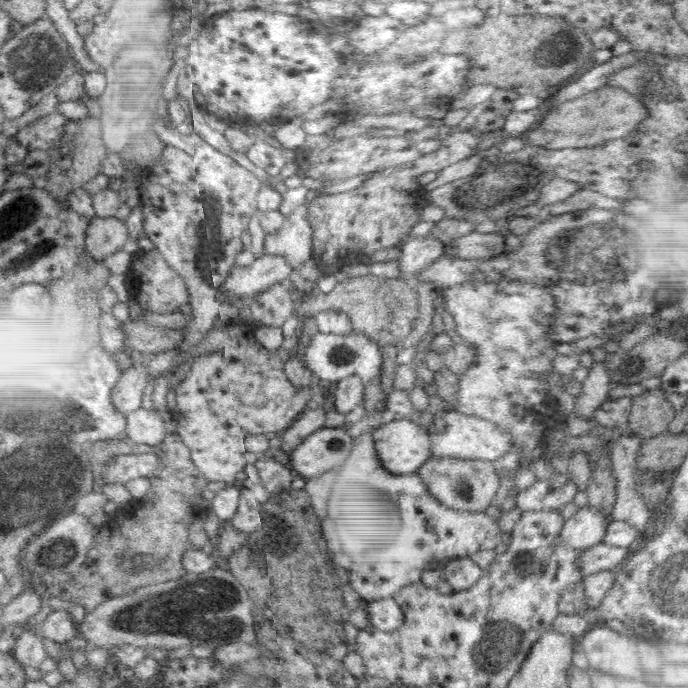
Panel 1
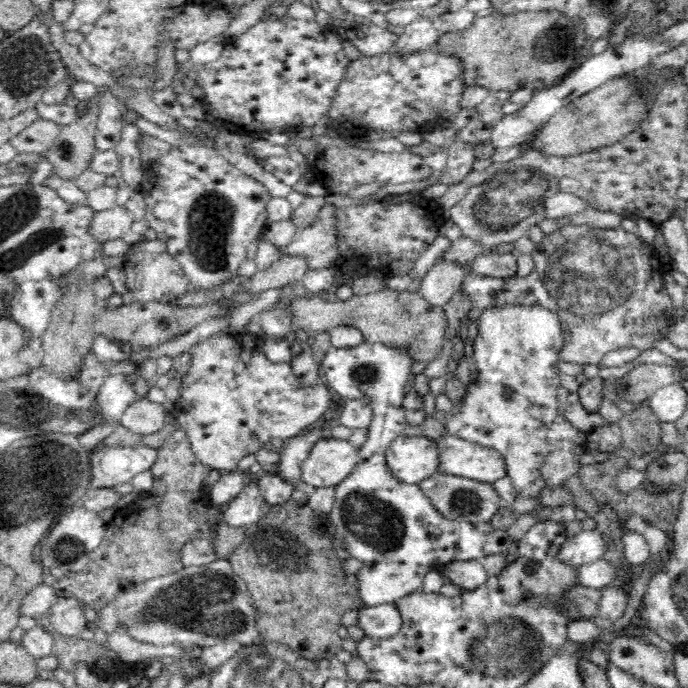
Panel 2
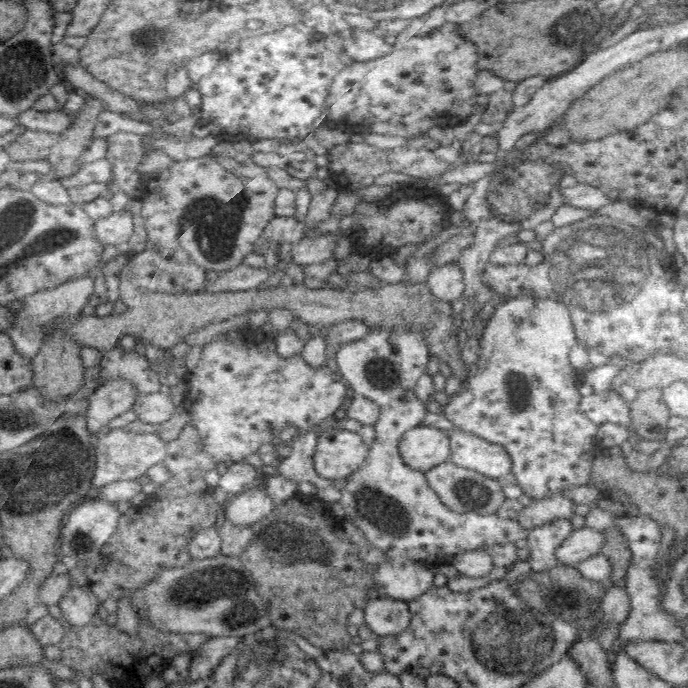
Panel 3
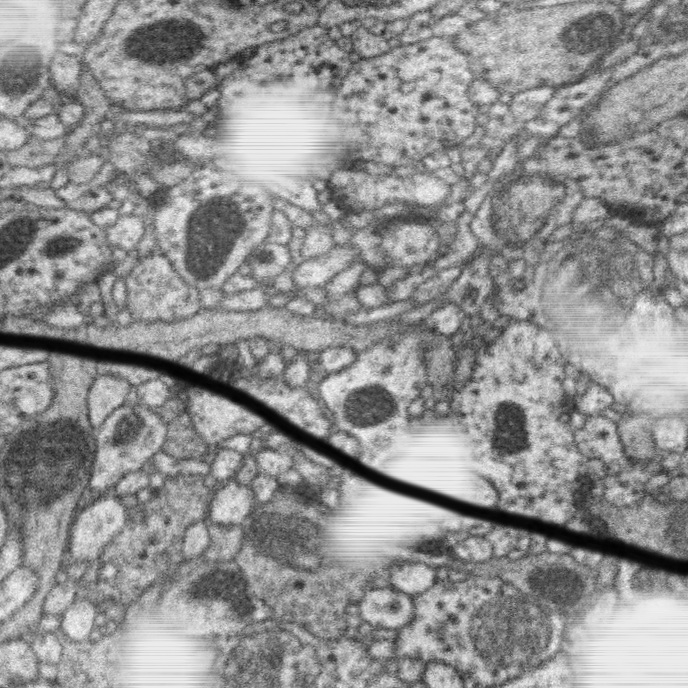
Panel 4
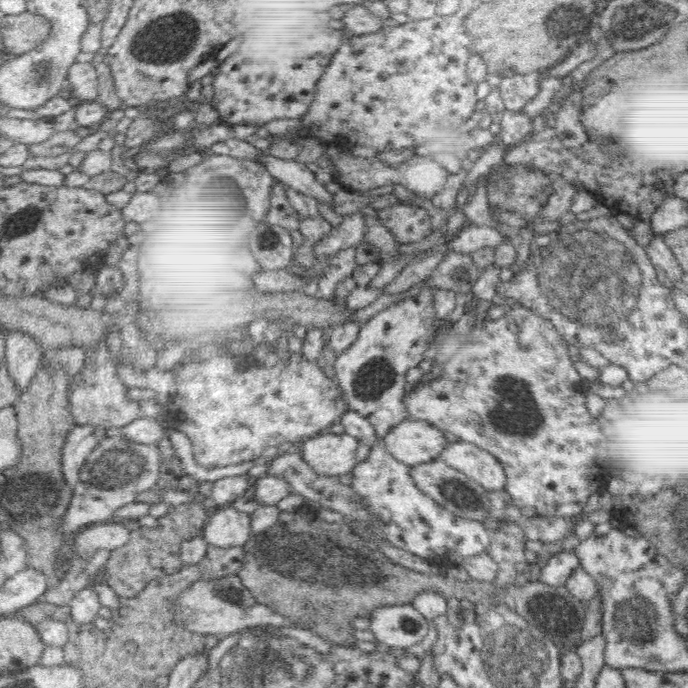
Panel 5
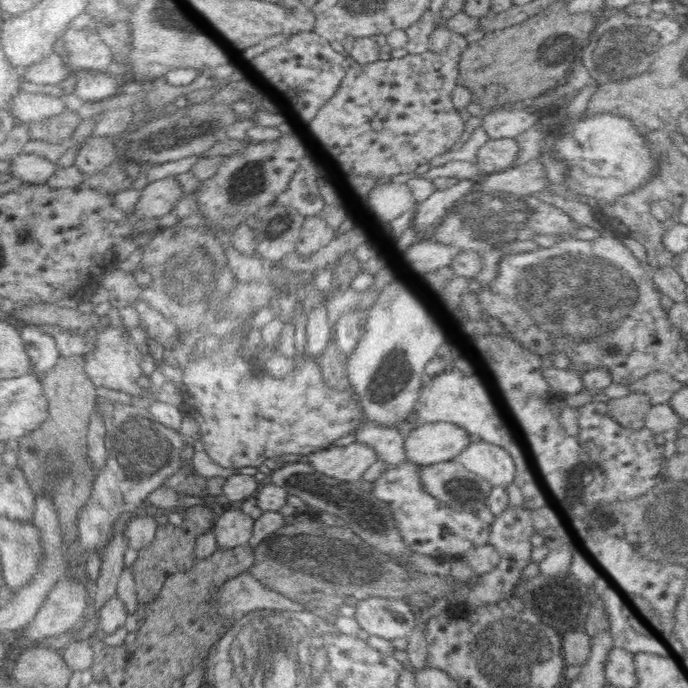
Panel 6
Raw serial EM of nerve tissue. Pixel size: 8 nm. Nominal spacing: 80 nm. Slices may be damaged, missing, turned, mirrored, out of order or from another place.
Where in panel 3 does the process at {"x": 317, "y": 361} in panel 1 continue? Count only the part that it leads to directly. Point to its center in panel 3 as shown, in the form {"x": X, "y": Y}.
{"x": 401, "y": 516}

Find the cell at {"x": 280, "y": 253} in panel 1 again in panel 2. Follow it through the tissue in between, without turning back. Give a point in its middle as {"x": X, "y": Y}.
{"x": 316, "y": 243}

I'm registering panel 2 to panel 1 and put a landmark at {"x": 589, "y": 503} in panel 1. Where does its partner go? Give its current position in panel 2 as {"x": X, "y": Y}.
{"x": 594, "y": 518}

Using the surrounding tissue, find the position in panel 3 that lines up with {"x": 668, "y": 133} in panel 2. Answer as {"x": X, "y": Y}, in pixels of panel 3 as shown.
{"x": 676, "y": 124}

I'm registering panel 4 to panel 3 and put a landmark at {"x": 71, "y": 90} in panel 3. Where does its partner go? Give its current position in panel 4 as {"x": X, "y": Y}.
{"x": 69, "y": 96}

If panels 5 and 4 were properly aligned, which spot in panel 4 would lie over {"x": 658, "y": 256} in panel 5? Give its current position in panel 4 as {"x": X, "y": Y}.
{"x": 662, "y": 262}

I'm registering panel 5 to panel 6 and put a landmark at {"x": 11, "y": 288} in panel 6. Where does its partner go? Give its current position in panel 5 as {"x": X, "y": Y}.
{"x": 7, "y": 278}

